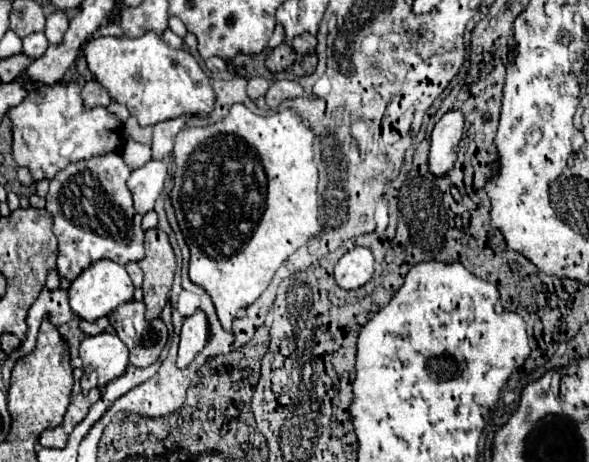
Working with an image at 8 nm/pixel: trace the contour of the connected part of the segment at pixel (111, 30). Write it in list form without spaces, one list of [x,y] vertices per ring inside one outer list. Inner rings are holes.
[[[110,22],[106,27],[99,27],[88,39],[100,36],[123,37],[124,33],[118,22]]]

